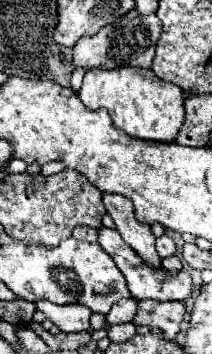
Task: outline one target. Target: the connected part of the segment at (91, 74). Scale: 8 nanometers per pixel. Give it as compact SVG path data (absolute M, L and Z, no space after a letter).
M118 67L112 71L92 69L84 75L78 97L88 109L106 109L116 129L146 141L174 141L184 123L184 97L180 87L162 81L148 69Z

